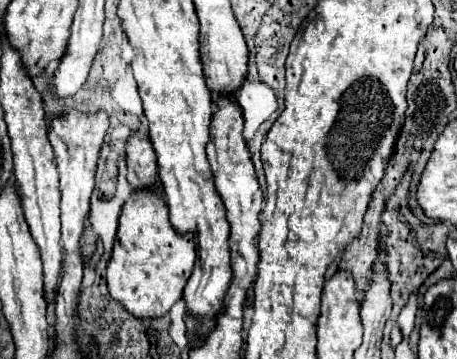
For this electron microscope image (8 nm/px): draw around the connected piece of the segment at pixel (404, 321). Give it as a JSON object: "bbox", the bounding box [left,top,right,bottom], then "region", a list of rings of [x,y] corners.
{"bbox":[398,293,418,341],"region":[[[416,293],[410,295],[410,301],[406,303],[406,309],[402,309],[400,317],[398,317],[398,327],[402,331],[402,337],[408,341],[412,329],[414,329],[414,319],[416,319],[416,309],[418,309],[418,303],[416,303]]]}

